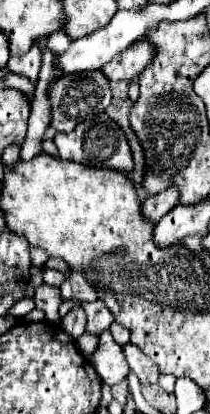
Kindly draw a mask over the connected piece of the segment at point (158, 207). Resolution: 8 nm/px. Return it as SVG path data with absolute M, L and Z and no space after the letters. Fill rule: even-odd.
M165 189L163 193L151 195L143 201L143 215L145 219L149 219L151 223L157 223L163 215L167 215L173 207L177 205L177 189Z

